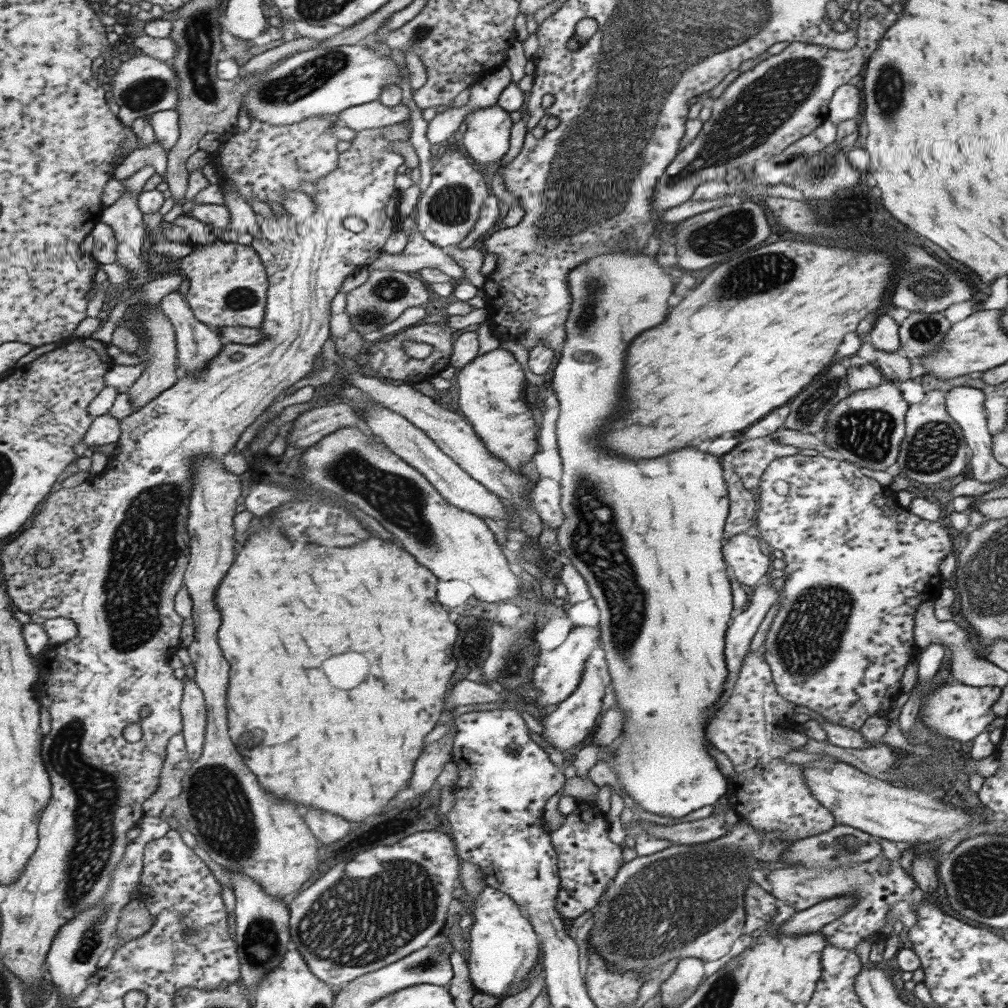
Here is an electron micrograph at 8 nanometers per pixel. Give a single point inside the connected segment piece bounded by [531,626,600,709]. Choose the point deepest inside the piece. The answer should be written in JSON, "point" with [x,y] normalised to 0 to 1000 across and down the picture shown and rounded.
{"point":[553,667]}

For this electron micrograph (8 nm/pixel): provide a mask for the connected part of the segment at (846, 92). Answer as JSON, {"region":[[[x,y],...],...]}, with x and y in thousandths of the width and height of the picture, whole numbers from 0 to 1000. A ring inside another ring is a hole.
{"region":[[[835,83],[831,85],[821,101],[821,117],[827,124],[842,117],[850,117],[852,103],[855,101],[852,84]]]}

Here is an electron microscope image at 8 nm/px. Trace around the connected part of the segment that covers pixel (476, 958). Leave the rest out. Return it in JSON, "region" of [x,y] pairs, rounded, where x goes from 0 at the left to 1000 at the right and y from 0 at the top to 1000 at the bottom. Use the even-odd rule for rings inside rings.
{"region":[[[481,878],[481,881],[473,888],[470,896],[465,898],[465,907],[468,910],[468,918],[462,923],[465,933],[465,944],[461,950],[464,960],[464,969],[472,984],[485,986],[494,992],[504,987],[515,984],[517,976],[523,970],[523,966],[532,959],[536,940],[534,929],[528,922],[527,916],[514,899],[500,886]]]}

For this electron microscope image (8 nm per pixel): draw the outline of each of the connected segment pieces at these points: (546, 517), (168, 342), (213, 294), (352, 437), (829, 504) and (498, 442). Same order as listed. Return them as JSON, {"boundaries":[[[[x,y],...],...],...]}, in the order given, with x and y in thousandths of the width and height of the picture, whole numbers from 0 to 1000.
{"boundaries":[[[[535,473],[529,481],[525,496],[527,504],[533,508],[537,518],[543,519],[541,521],[548,524],[550,528],[555,526],[558,517],[555,484],[553,477],[548,474]]],[[[144,303],[142,309],[139,309],[140,325],[146,332],[146,342],[141,341],[139,351],[146,362],[138,374],[124,387],[124,392],[128,395],[131,407],[140,405],[155,395],[162,387],[168,385],[176,376],[174,373],[175,359],[175,337],[173,336],[173,327],[170,320],[157,303]]],[[[215,238],[210,241],[195,242],[195,246],[188,245],[188,250],[186,255],[180,256],[173,262],[174,269],[184,277],[182,285],[184,298],[191,314],[210,327],[223,324],[256,326],[261,321],[263,313],[265,278],[257,254],[248,243]]],[[[336,424],[333,428],[319,433],[313,440],[298,450],[298,472],[313,480],[316,484],[336,491],[369,512],[384,528],[388,528],[398,542],[424,565],[428,565],[436,575],[456,575],[469,583],[473,595],[482,598],[501,597],[502,594],[520,586],[525,581],[521,572],[503,559],[487,526],[479,515],[445,500],[424,478],[417,468],[408,464],[391,451],[378,437],[371,432],[360,431],[354,424]]],[[[791,447],[785,452],[777,452],[764,458],[753,473],[748,516],[753,525],[752,535],[759,536],[764,546],[774,546],[779,559],[779,563],[772,568],[779,571],[770,593],[772,602],[756,639],[757,653],[763,660],[769,687],[791,702],[800,704],[809,711],[813,710],[818,716],[851,725],[857,714],[866,710],[867,706],[882,704],[886,694],[894,688],[894,670],[905,649],[913,644],[906,633],[908,606],[915,597],[930,593],[935,584],[932,560],[943,549],[944,531],[932,518],[910,513],[901,504],[894,503],[889,497],[888,488],[882,482],[874,482],[866,474],[857,472],[847,460],[818,454],[813,450],[798,452]]],[[[493,344],[492,346],[487,347],[483,350],[480,350],[479,352],[476,352],[475,354],[471,354],[467,358],[465,358],[461,363],[458,363],[455,366],[454,372],[451,374],[449,380],[453,381],[453,393],[455,394],[455,395],[453,395],[453,403],[455,404],[455,407],[457,407],[457,409],[459,409],[459,414],[466,420],[466,422],[468,423],[468,426],[470,427],[472,432],[477,436],[477,438],[479,438],[479,440],[481,441],[481,444],[483,444],[484,447],[489,452],[492,452],[495,456],[498,456],[508,466],[511,466],[511,467],[515,466],[514,462],[518,462],[519,460],[524,458],[526,456],[526,454],[528,453],[528,450],[533,446],[534,440],[532,439],[532,432],[533,432],[535,425],[533,424],[533,428],[530,426],[530,425],[532,425],[532,422],[531,422],[531,418],[529,418],[529,415],[527,414],[527,409],[528,409],[530,402],[525,400],[524,398],[522,398],[522,395],[520,394],[520,389],[522,387],[521,384],[522,384],[523,379],[522,379],[521,375],[519,374],[519,368],[517,368],[517,363],[515,362],[515,360],[513,360],[513,358],[511,358],[511,355],[509,354],[509,352],[505,348],[498,346],[496,344]]]]}

